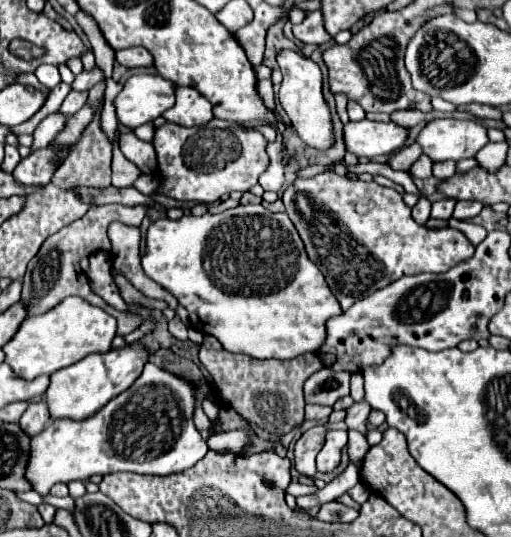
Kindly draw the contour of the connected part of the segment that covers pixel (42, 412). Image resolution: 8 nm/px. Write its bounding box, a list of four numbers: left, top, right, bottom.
[19,401,51,435]

